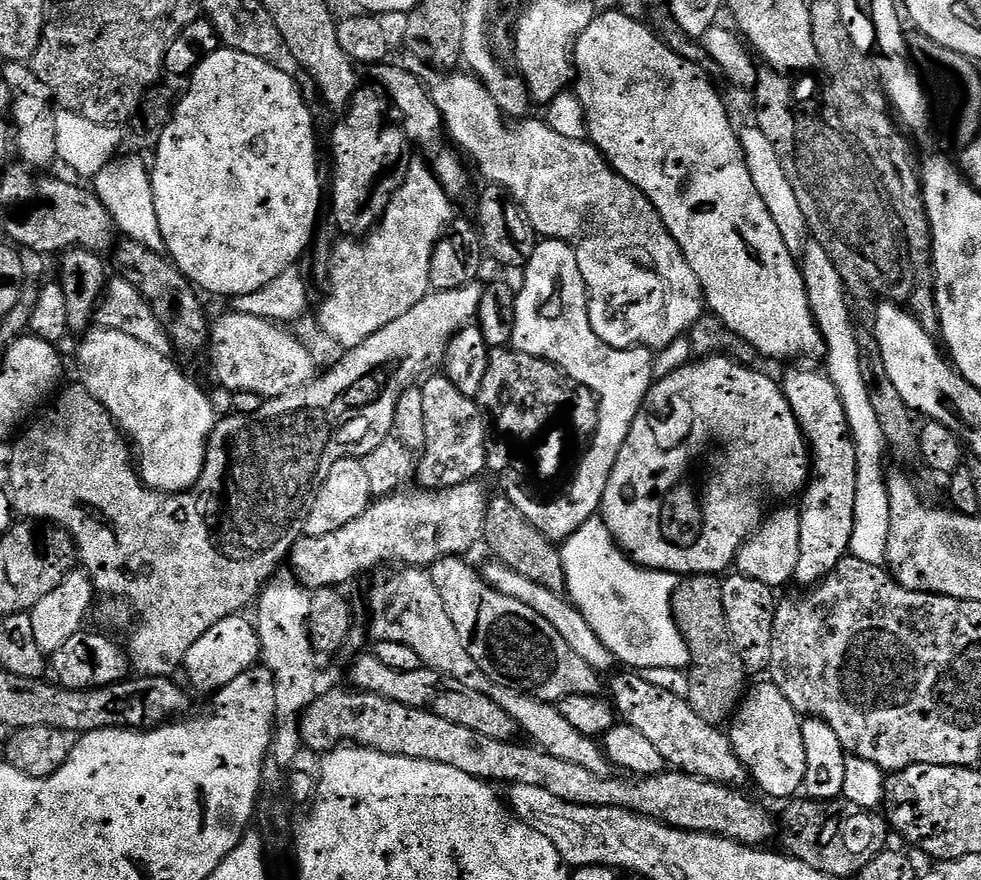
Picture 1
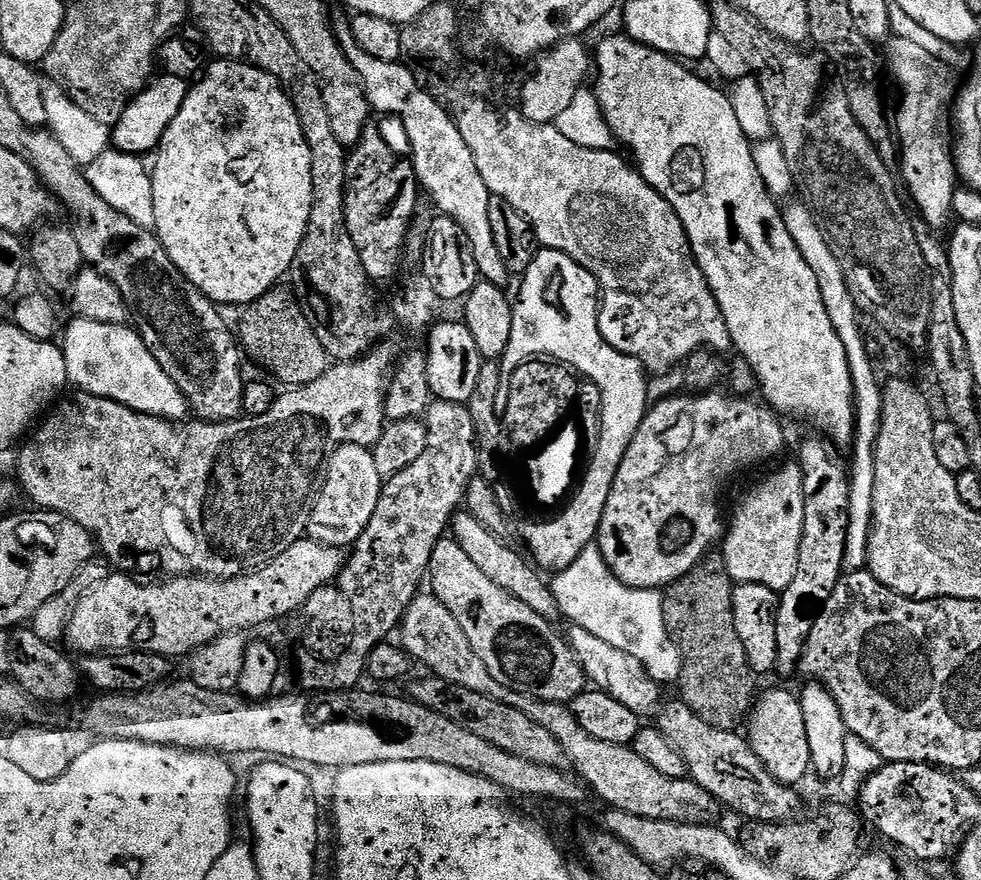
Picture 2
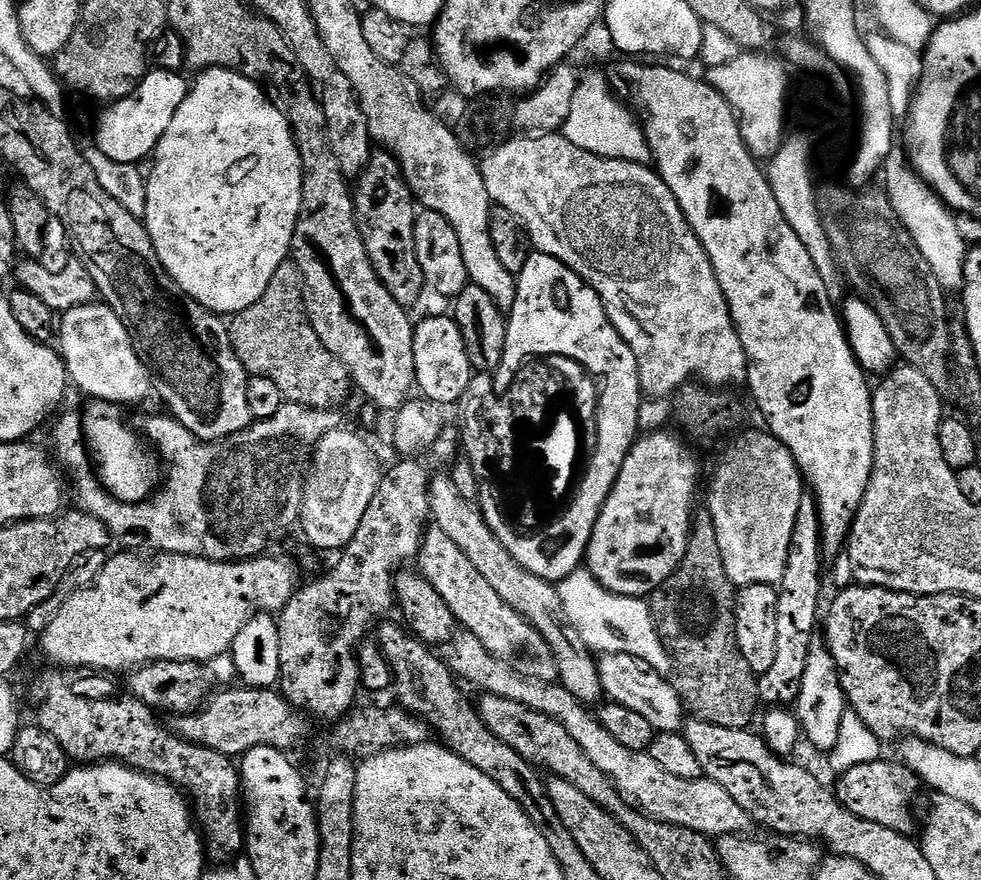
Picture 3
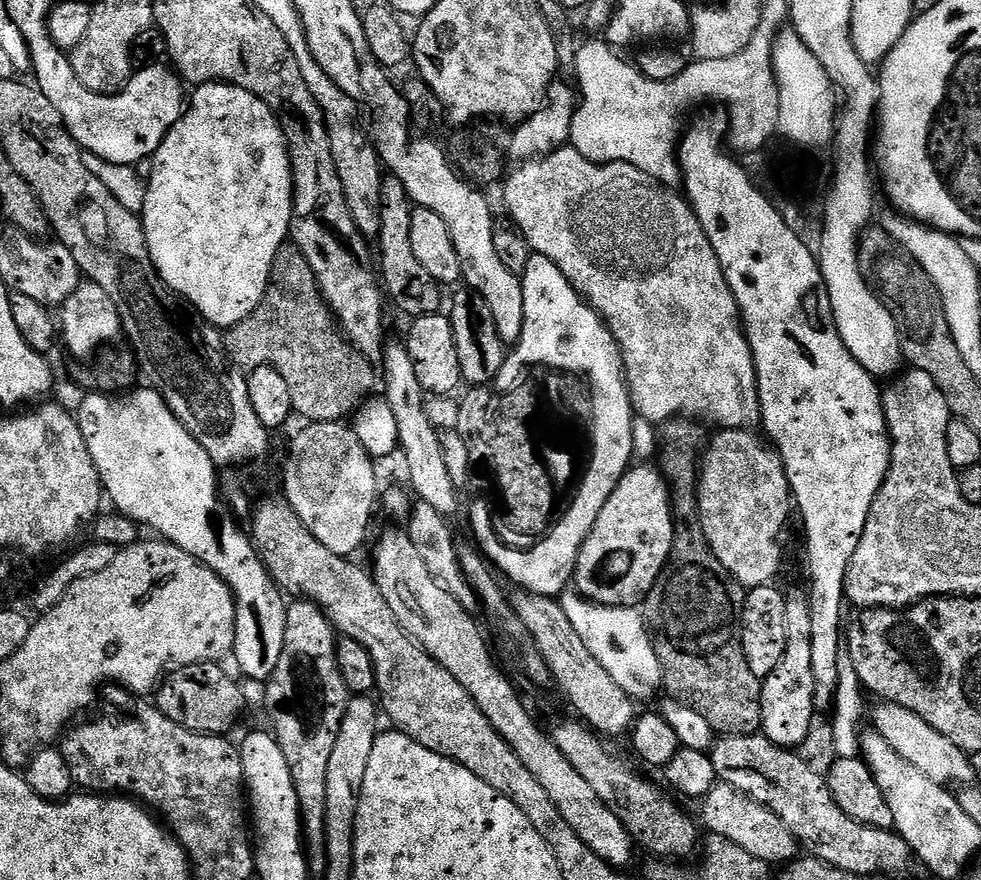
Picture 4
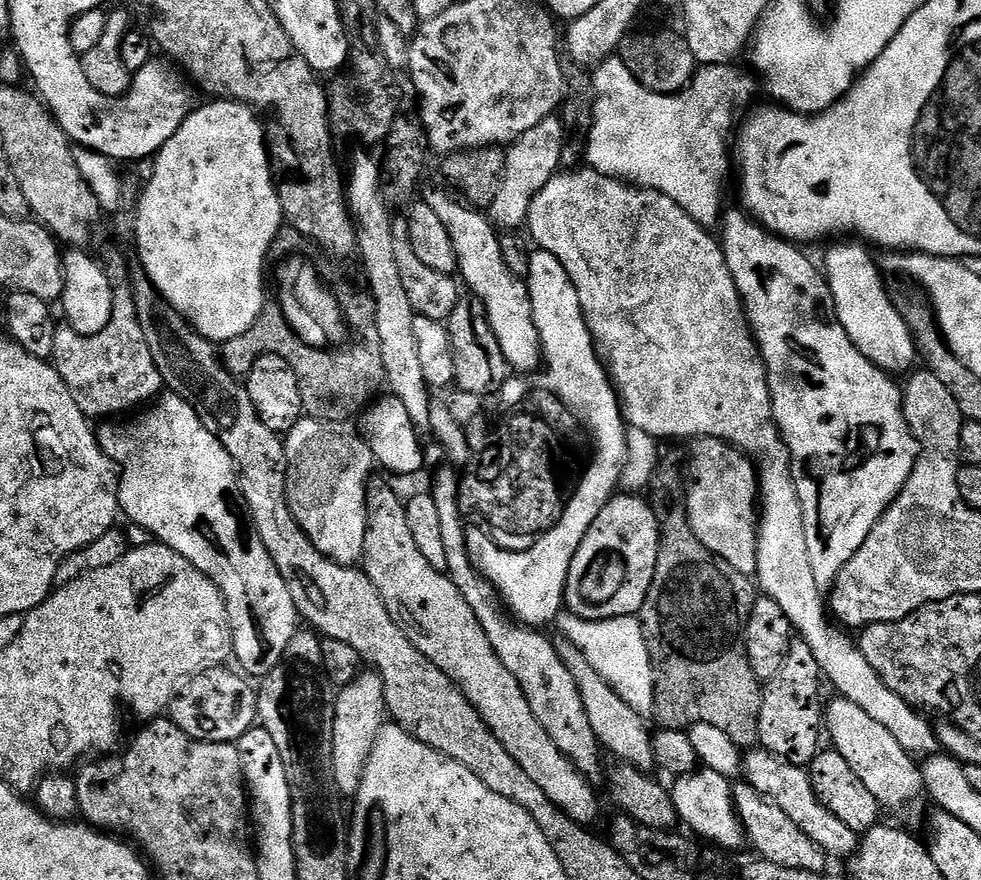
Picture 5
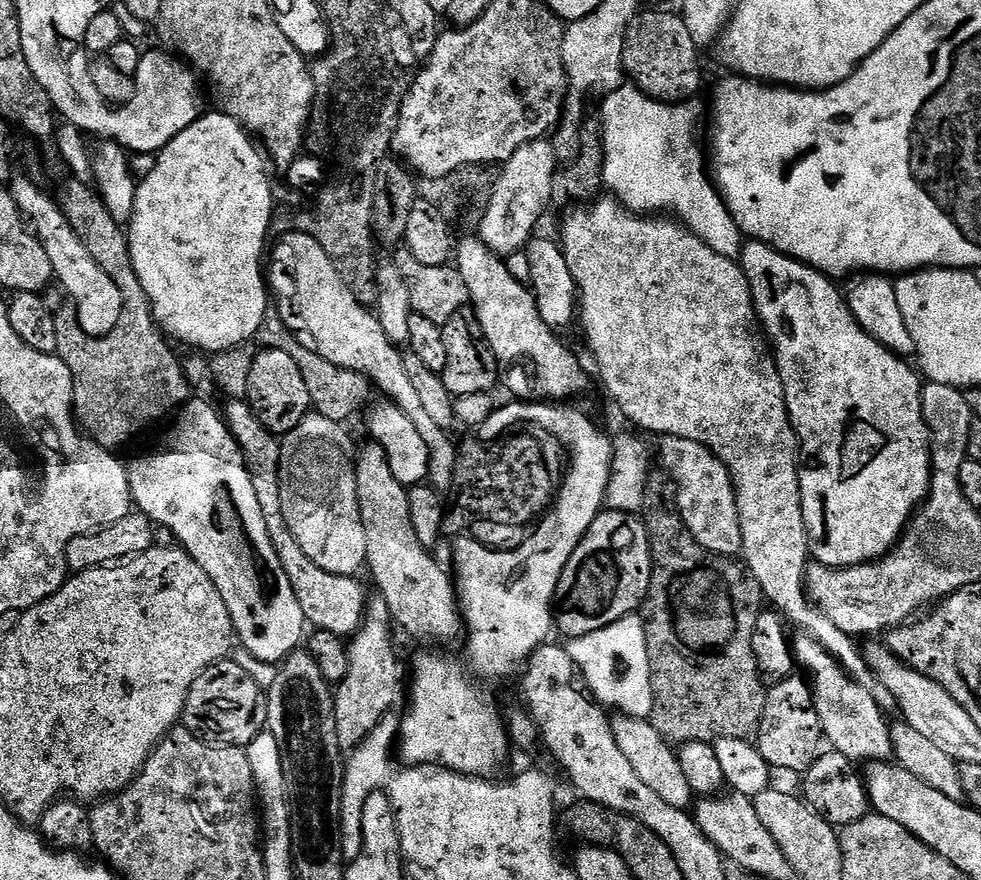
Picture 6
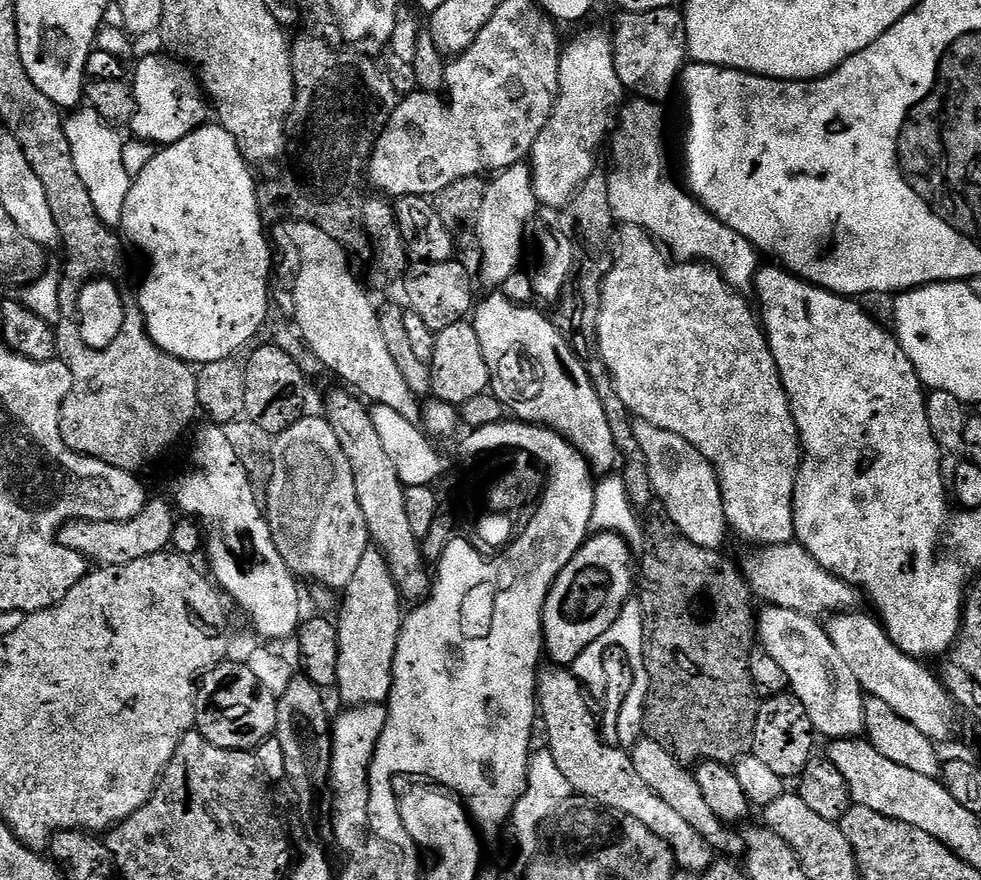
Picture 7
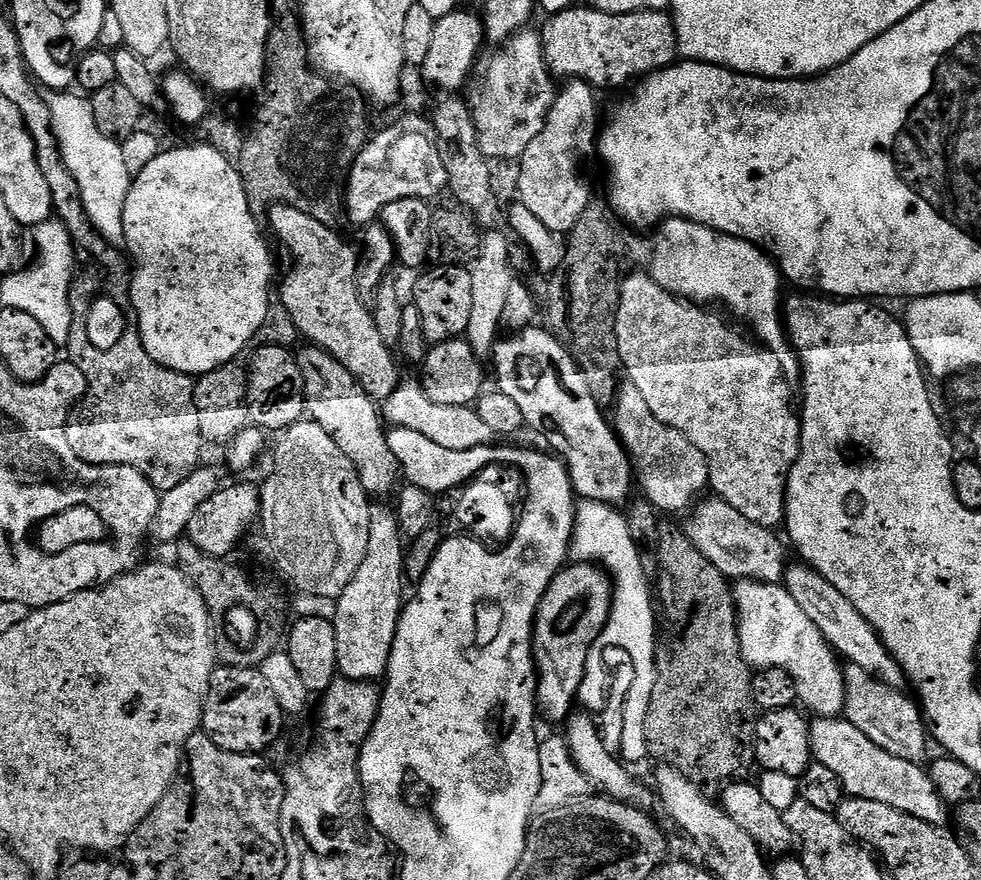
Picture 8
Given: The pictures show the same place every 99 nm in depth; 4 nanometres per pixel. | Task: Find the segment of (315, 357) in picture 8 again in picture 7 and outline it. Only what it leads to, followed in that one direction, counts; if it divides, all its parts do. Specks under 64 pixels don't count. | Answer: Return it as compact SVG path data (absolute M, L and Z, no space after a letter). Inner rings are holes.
M343 391L329 394L324 404L328 411L326 419L338 442L342 442L346 458L350 458L350 470L354 470L354 490L358 490L358 506L362 506L362 518L366 518L371 543L386 558L401 597L405 601L419 602L430 591L430 572L421 541L417 540L406 515L406 485L398 478L398 469L386 454L378 438L378 430L374 430L369 405L359 395Z

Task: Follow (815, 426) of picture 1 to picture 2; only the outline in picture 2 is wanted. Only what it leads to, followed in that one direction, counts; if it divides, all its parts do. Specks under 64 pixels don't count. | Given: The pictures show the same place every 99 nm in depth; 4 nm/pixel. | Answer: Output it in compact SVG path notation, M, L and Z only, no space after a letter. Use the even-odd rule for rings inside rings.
M827 439L808 440L800 448L798 463L804 471L804 497L806 498L806 518L802 518L802 542L798 550L798 571L794 574L794 582L779 593L780 609L776 615L778 626L778 658L776 659L775 675L797 675L800 658L804 653L806 638L810 636L813 619L818 609L828 601L834 586L838 586L844 567L846 554L846 534L848 533L848 507L850 506L850 468L839 456L837 445Z

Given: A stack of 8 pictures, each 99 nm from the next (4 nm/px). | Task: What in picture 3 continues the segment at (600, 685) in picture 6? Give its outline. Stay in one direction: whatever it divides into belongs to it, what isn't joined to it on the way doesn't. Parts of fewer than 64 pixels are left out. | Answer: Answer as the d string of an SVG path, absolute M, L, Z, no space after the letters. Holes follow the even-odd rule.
M581 566L574 574L559 581L560 597L566 606L566 618L574 622L582 642L596 654L630 654L642 658L666 677L673 675L672 660L656 632L656 620L647 599L638 596L619 596L606 590L596 581L587 567Z

